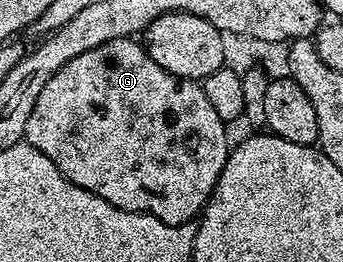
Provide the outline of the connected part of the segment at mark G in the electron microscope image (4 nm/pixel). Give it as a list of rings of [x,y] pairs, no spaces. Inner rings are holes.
[[[119,38],[74,56],[38,92],[23,141],[50,156],[74,184],[123,210],[149,214],[171,226],[192,222],[203,211],[228,159],[229,127],[214,112],[199,81],[179,78],[154,64],[139,41]]]

